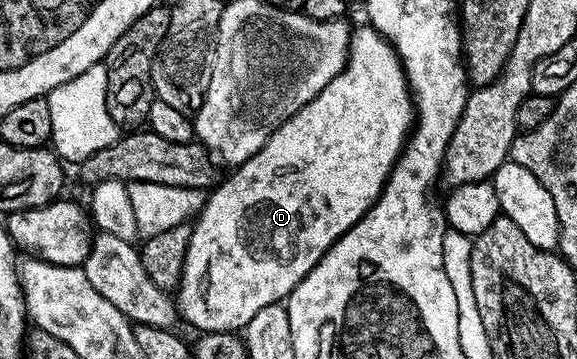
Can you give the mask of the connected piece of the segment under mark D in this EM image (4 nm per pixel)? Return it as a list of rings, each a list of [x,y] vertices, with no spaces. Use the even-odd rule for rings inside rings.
[[[356,28],[351,35],[351,47],[347,50],[347,66],[312,101],[305,103],[305,107],[301,107],[297,115],[285,119],[285,123],[281,123],[281,127],[277,127],[277,131],[269,135],[257,155],[253,155],[244,165],[238,166],[232,172],[235,173],[232,177],[224,176],[219,184],[206,194],[203,208],[199,210],[191,226],[189,247],[185,251],[183,274],[177,290],[178,316],[182,320],[184,317],[193,328],[199,329],[200,334],[235,333],[242,331],[249,319],[253,319],[253,315],[261,311],[261,307],[282,302],[297,287],[297,283],[301,283],[301,279],[305,279],[305,275],[313,271],[313,267],[327,254],[332,243],[341,235],[345,235],[345,231],[349,231],[371,210],[371,204],[381,195],[383,184],[387,182],[391,168],[403,152],[412,128],[413,98],[411,90],[407,88],[407,76],[403,74],[403,65],[399,62],[395,48],[376,29]]]

